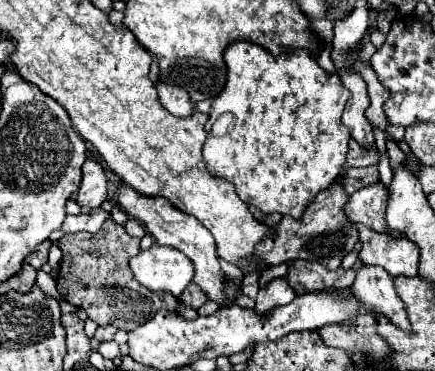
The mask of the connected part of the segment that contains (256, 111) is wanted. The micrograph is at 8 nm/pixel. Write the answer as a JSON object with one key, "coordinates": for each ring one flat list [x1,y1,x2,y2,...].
{"coordinates":[[234,41,224,51,224,63,228,71,226,85,212,101,206,123,208,139,204,143,204,161,210,173,230,179,236,185,238,197,256,205,262,213,282,213,298,219,314,195,342,173,350,131,342,125,340,117,350,99,350,91,342,85,338,73,324,71,316,55,308,49,274,57,260,45]]}

